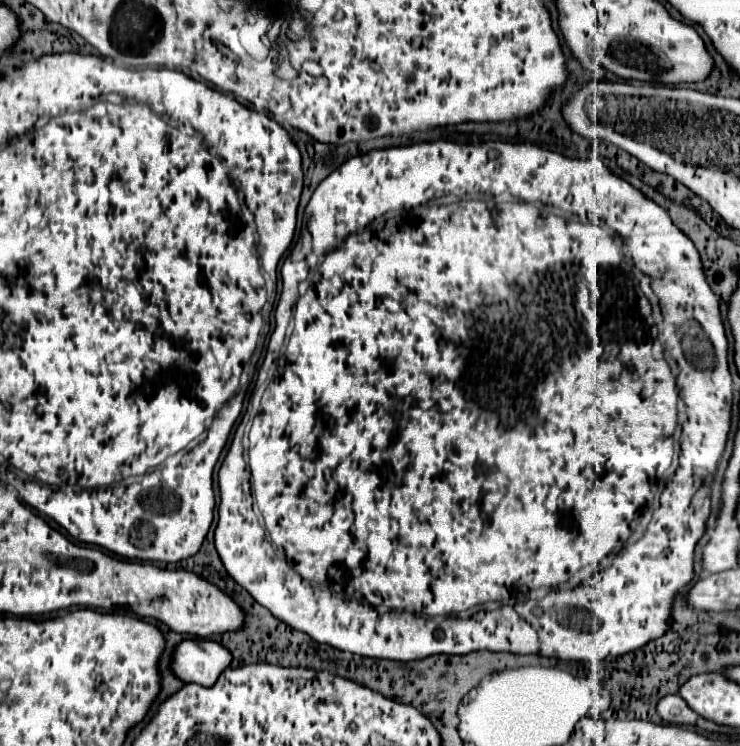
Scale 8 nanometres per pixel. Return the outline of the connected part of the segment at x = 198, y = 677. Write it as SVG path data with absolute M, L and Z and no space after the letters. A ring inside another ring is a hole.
M189 638L177 644L169 666L181 682L213 686L229 662L231 652L219 642L207 638Z

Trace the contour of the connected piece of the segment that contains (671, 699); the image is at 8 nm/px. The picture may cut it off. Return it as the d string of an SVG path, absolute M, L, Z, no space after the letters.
M663 696L657 702L657 714L663 722L689 726L689 708L685 706L681 696Z

